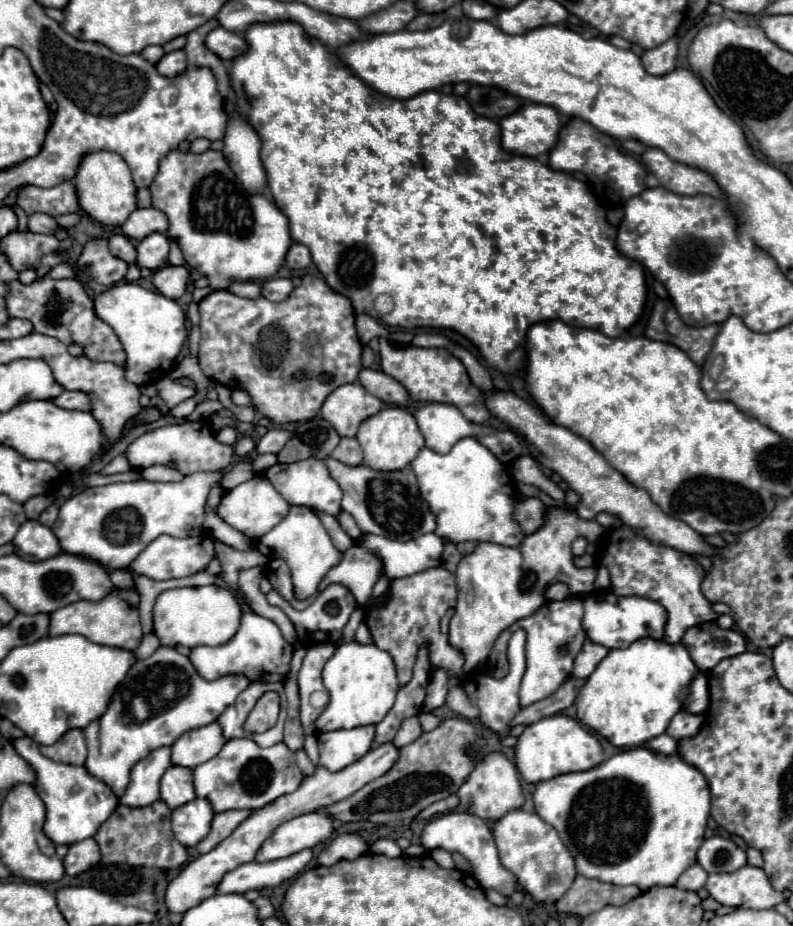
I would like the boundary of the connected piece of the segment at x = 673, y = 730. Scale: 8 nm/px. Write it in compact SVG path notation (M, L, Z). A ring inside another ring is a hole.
M680 709L680 711L672 717L672 721L670 721L666 733L668 733L670 737L674 737L676 741L680 741L680 739L684 739L684 737L694 737L694 735L700 731L702 721L704 721L704 715L696 715L696 713L690 713L690 711L686 711L686 709Z

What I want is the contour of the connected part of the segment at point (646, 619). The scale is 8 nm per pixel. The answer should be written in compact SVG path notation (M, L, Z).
M594 591L584 597L584 619L582 627L588 639L600 643L608 649L626 649L634 641L652 637L662 639L666 627L666 609L660 603L638 597L618 597L610 591Z

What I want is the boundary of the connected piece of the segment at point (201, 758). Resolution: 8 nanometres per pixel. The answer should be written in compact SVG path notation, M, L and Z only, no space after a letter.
M218 723L192 729L172 745L172 763L194 769L212 759L214 755L218 755L224 741L226 739Z

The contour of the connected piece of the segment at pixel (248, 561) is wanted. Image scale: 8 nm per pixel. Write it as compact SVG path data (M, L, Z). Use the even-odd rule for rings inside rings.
M216 543L216 559L222 561L222 581L226 585L230 585L236 593L238 599L246 601L242 591L238 591L238 585L236 585L236 579L238 579L238 571L240 569L246 569L246 567L258 567L258 565L266 565L268 563L268 557L262 555L256 547L252 551L238 551L230 545L224 545L224 543Z

